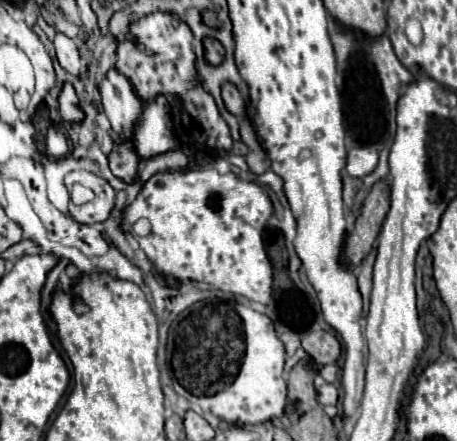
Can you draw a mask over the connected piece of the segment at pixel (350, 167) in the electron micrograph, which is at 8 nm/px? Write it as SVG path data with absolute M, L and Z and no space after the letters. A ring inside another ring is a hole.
M356 147L348 153L346 159L346 173L362 179L366 175L370 175L378 165L378 151L372 147Z

